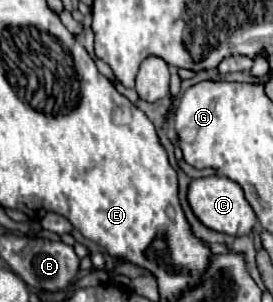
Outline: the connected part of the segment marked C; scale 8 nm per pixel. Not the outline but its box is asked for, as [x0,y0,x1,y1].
[188,175,256,237]

